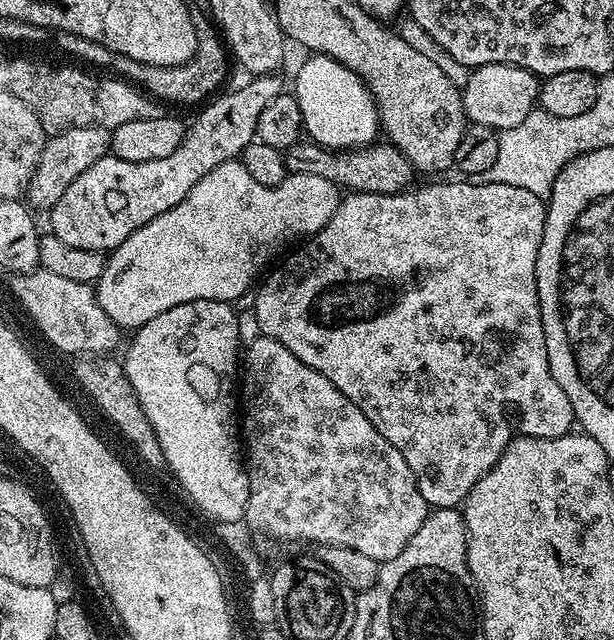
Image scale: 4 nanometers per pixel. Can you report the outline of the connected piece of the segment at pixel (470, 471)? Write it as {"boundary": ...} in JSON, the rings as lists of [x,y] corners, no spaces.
{"boundary":[[[431,180],[428,186],[416,185],[397,194],[348,193],[340,201],[337,212],[333,212],[329,224],[310,235],[296,254],[288,253],[262,279],[263,287],[261,282],[254,291],[253,315],[262,337],[276,338],[285,344],[293,356],[300,358],[309,368],[321,372],[325,380],[329,380],[348,400],[357,404],[361,412],[365,412],[377,432],[381,432],[381,436],[385,436],[385,440],[389,440],[389,444],[393,444],[393,448],[405,456],[405,464],[409,464],[417,488],[428,507],[455,508],[466,498],[473,484],[477,484],[477,480],[481,480],[481,476],[485,476],[485,472],[497,464],[514,438],[556,438],[572,433],[576,421],[569,396],[561,392],[561,384],[553,380],[553,372],[549,368],[539,289],[535,279],[537,256],[547,223],[547,202],[513,184],[478,180],[439,181],[443,180]]]}

